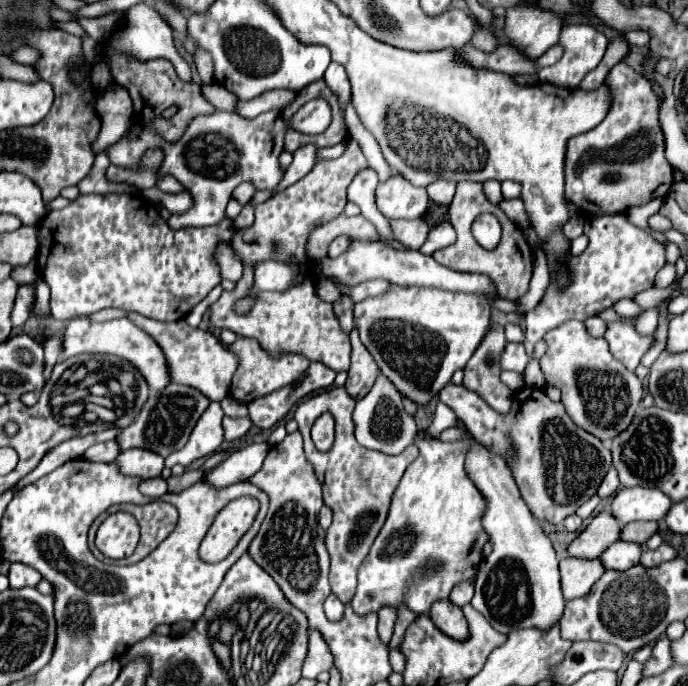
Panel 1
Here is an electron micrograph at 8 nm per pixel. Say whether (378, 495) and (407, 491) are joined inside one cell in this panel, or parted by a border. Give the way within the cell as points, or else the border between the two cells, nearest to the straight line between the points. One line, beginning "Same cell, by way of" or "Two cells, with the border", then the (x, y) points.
Two cells, with the border (370, 549), (386, 522), (394, 491), (398, 488), (408, 465), (413, 463), (419, 455), (419, 449), (413, 444)

